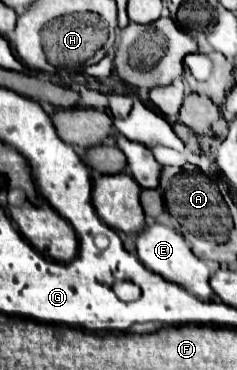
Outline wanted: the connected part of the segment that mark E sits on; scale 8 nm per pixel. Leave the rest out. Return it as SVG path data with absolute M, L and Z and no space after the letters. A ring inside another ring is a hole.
M159 222L147 224L137 236L137 256L151 272L157 272L159 276L167 278L169 282L183 286L187 292L195 294L199 300L209 300L213 296L213 290L209 286L209 278L211 278L209 266L203 260L193 256L185 238L181 234L177 234L173 228L159 224Z

